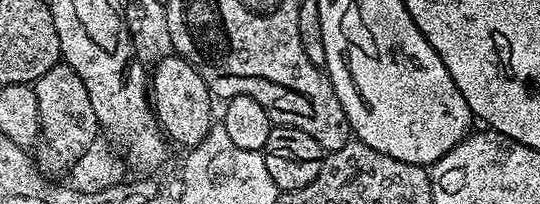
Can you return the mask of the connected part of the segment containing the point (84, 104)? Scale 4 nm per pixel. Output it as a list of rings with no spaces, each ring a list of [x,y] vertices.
[[[58,63],[47,71],[33,85],[35,100],[39,105],[39,123],[41,124],[40,140],[45,141],[45,149],[53,161],[64,167],[70,167],[99,137],[99,126],[95,107],[91,107],[91,95],[87,95],[87,87],[83,87],[83,79],[75,75],[70,65]]]

